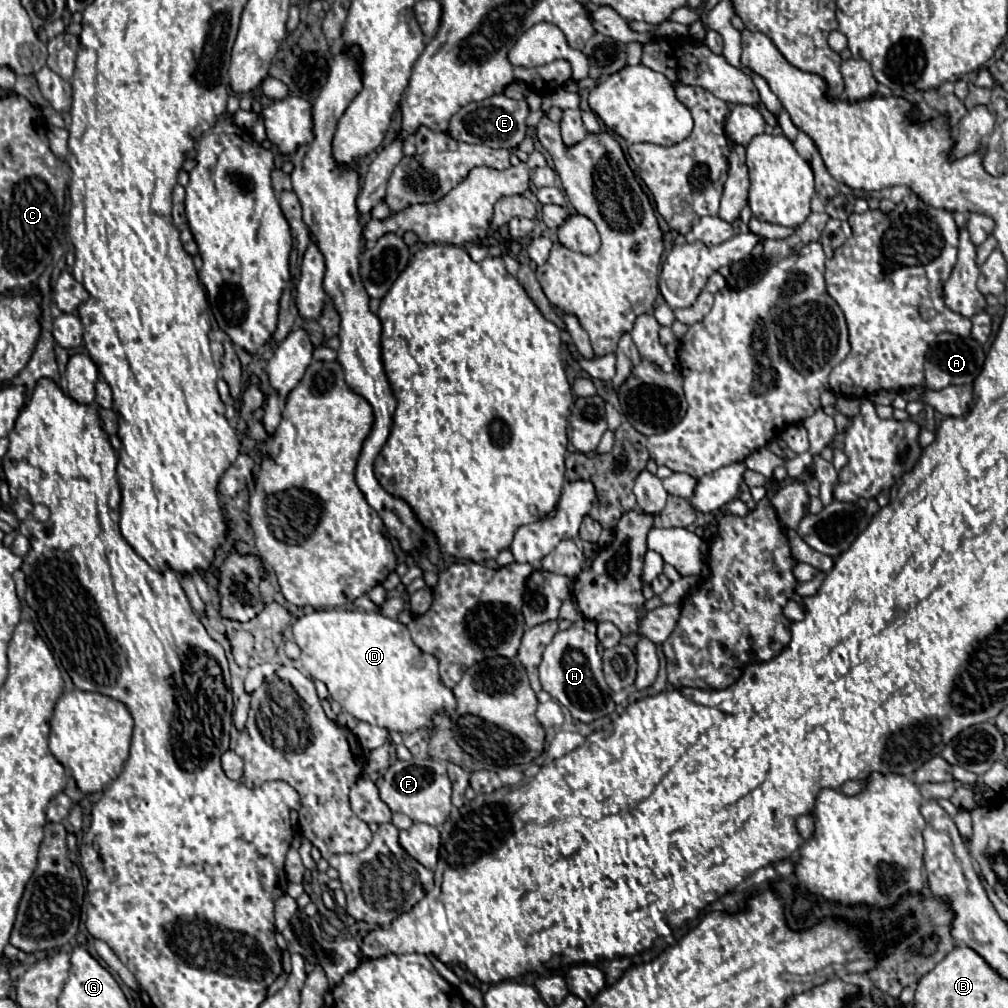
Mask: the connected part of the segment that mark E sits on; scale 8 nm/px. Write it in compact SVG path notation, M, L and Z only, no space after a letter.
M504 94L490 96L482 102L472 102L460 108L452 118L448 126L448 136L460 142L468 144L484 144L490 148L508 148L514 150L524 138L526 138L526 118L528 118L530 106L526 100L512 100Z

